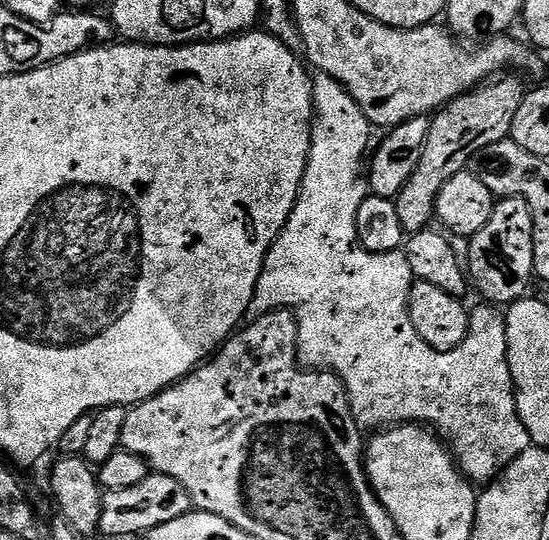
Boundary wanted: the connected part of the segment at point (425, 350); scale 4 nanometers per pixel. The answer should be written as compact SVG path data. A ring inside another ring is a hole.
M320 73L314 74L312 80L313 128L311 129L311 153L307 157L307 169L303 173L303 181L299 189L299 197L295 201L295 209L263 261L263 269L259 273L259 281L255 285L253 304L249 306L249 315L256 317L265 315L269 311L291 309L293 314L297 316L297 362L306 369L331 371L340 377L345 386L345 391L349 395L349 404L358 427L362 429L368 429L368 427L388 429L399 427L402 423L428 425L439 436L440 442L451 452L452 458L461 468L461 472L465 474L466 479L474 485L488 485L531 447L527 429L523 427L523 423L519 419L519 413L516 411L516 397L513 390L511 369L508 368L505 315L493 305L481 305L485 307L477 308L474 306L469 312L469 336L454 351L431 349L431 345L427 345L427 341L423 341L423 337L419 337L419 333L415 333L415 325L411 325L411 317L409 316L409 294L415 280L404 250L383 253L367 252L358 244L356 213L358 213L360 205L363 204L367 196L367 183L363 178L363 160L370 150L369 131L371 132L371 124L367 121L363 109L359 109L359 105L355 105L355 101L347 93L347 89L343 89L343 85L339 85L339 81Z

